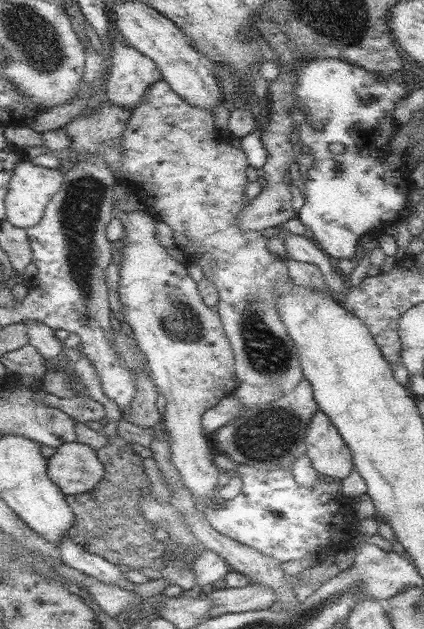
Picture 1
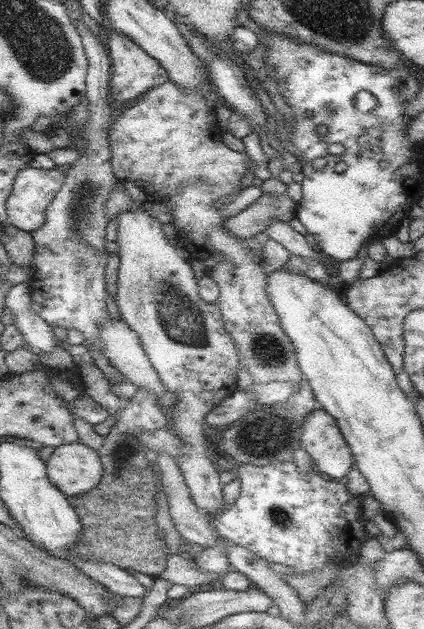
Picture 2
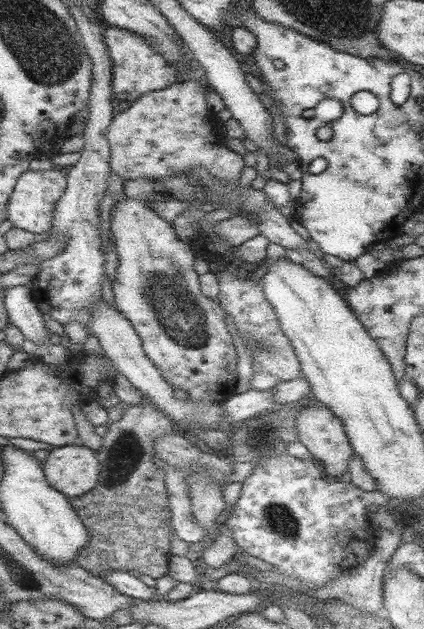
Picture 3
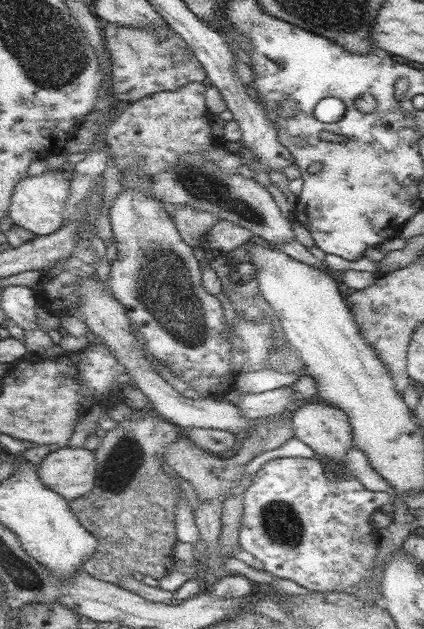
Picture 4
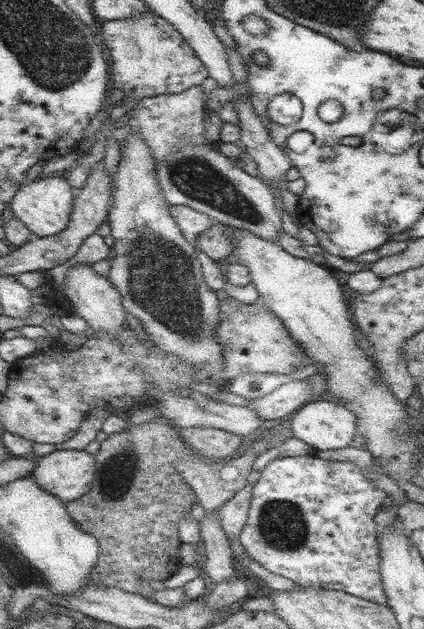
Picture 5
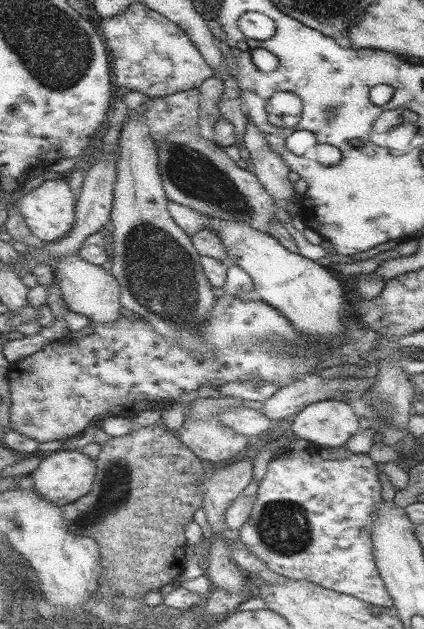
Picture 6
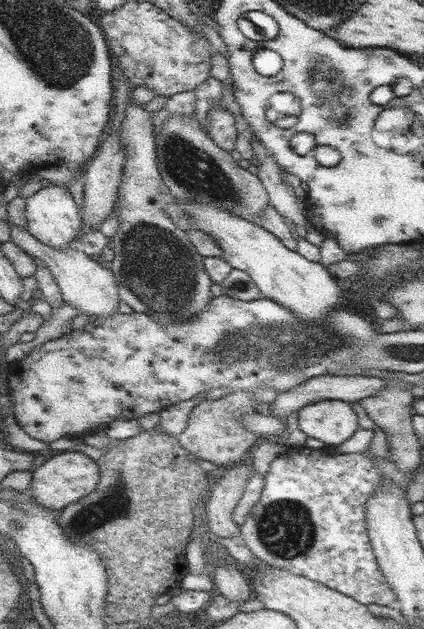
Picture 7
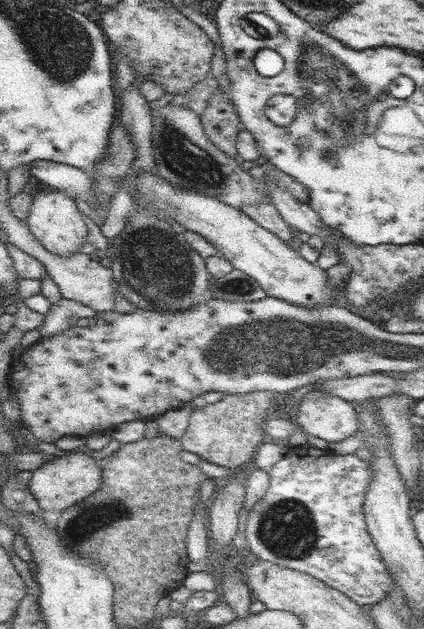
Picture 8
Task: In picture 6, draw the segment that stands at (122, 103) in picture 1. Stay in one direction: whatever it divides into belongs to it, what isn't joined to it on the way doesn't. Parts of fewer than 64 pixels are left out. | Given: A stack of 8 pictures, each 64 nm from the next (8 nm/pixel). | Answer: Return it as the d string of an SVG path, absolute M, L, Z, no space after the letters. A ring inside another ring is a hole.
M141 1L132 4L124 14L100 18L97 22L99 32L114 58L111 72L118 86L138 90L154 98L199 88L206 79L214 76L188 34L175 22L154 12Z

